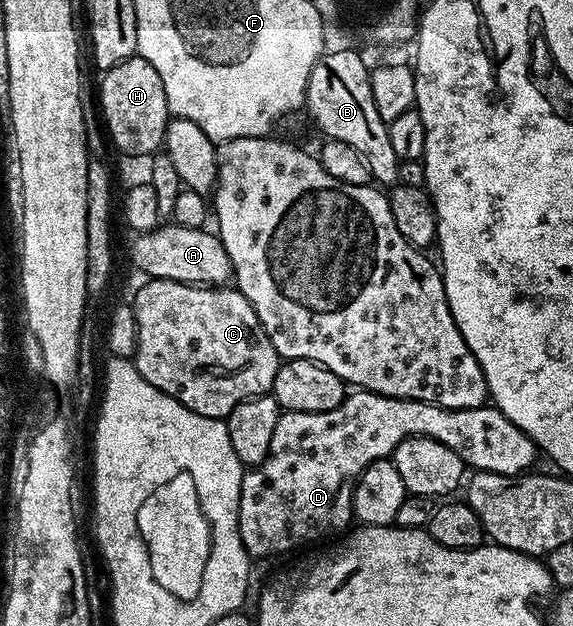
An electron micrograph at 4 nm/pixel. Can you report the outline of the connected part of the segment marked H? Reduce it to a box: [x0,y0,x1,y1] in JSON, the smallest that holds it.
[99,57,169,156]

